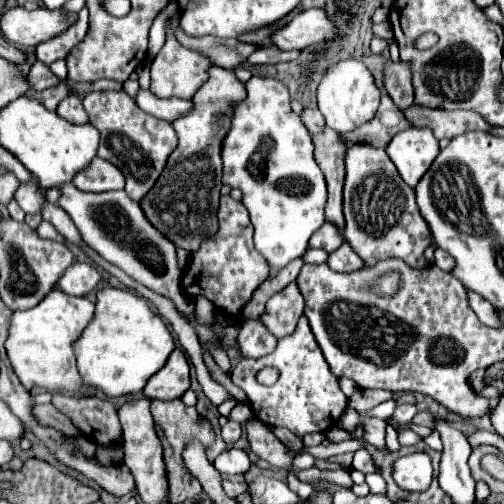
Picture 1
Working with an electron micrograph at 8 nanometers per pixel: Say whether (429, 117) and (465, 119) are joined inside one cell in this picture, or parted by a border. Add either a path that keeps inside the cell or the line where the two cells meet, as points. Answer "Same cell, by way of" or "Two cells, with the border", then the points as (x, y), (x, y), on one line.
Same cell, by way of (447, 117)

